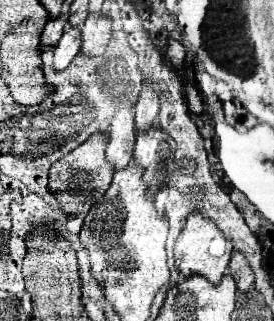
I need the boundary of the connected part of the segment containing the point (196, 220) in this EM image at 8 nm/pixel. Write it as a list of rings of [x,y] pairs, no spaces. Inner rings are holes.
[[[195,210],[187,216],[185,228],[181,230],[181,234],[175,242],[175,266],[183,272],[183,276],[201,274],[201,276],[209,278],[209,282],[217,284],[227,272],[231,252],[233,252],[231,240],[213,224],[213,220],[205,218],[201,214],[201,210]]]

